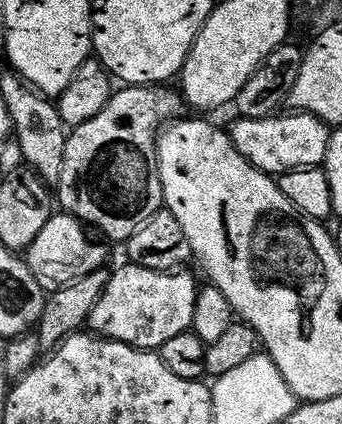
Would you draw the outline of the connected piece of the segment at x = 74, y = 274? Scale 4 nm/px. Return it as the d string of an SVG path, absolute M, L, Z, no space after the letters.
M54 213L48 221L44 221L44 229L36 233L24 252L26 267L36 277L43 292L55 291L64 283L71 283L73 279L84 277L88 273L99 270L106 259L106 251L98 243L90 239L82 239L83 224L72 215Z

